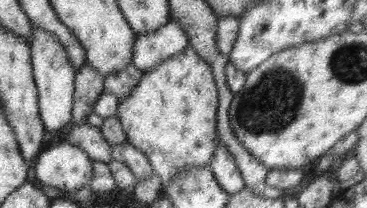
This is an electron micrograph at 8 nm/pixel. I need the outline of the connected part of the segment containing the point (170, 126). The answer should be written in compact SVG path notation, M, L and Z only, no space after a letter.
M187 47L150 71L142 73L141 80L131 90L129 96L121 98L117 106L116 118L125 133L126 141L141 150L150 161L152 171L161 177L162 191L177 172L185 166L210 167L217 141L218 89L212 75L212 68L197 54L195 48Z

